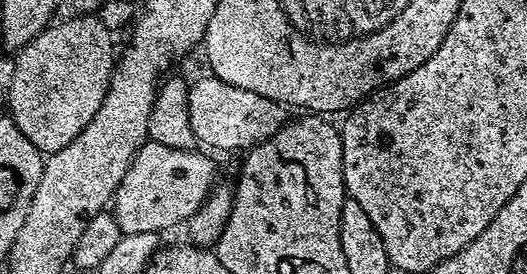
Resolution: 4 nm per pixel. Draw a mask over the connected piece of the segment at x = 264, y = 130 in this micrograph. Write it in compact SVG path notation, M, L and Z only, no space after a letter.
M198 79L189 84L189 89L189 124L195 140L203 148L215 147L218 151L238 151L241 147L249 149L280 130L288 119L287 108L283 104L260 93L230 85L223 79Z

